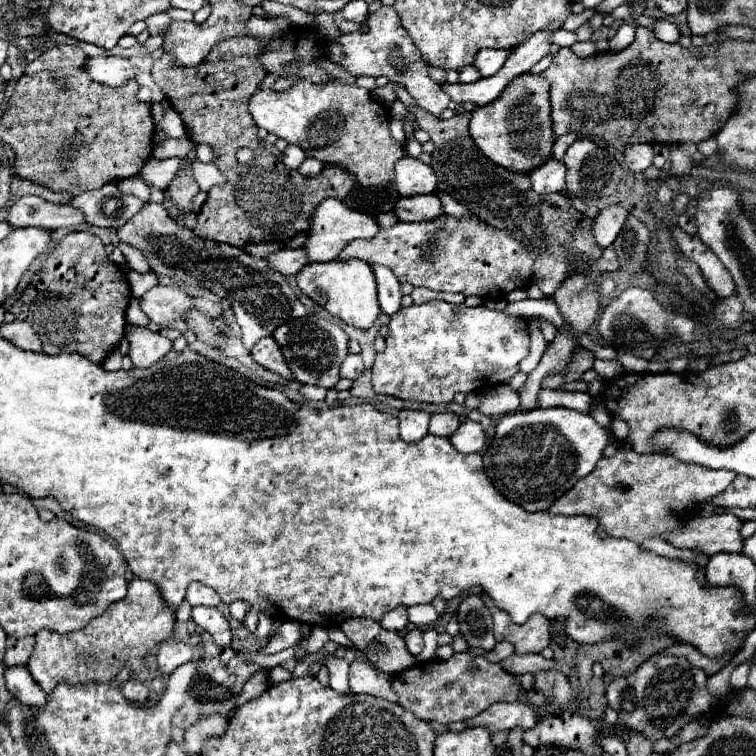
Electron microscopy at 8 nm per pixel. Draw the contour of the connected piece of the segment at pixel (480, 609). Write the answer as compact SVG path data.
M470 595L462 601L458 609L458 623L460 633L464 635L470 647L482 647L488 651L496 645L492 633L492 615L482 603L480 595Z

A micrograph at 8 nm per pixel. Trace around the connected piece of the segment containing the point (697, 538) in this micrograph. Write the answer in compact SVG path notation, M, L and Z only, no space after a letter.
M732 513L712 517L688 517L684 527L678 527L668 541L676 547L700 549L706 555L716 553L742 553L744 539L740 535L742 521Z

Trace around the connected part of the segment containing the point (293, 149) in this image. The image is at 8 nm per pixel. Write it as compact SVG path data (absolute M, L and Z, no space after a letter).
M288 145L284 151L282 151L282 163L290 169L298 169L300 163L306 159L306 153L302 151L302 147L298 145Z

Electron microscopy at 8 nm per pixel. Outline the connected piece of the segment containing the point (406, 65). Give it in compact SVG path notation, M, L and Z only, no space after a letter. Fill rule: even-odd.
M380 7L378 11L370 13L368 21L366 21L366 31L340 35L334 39L334 43L338 43L344 51L344 61L340 63L340 67L346 73L350 73L354 77L386 75L392 83L406 87L408 93L416 99L416 103L436 117L448 107L448 103L450 103L448 95L440 89L440 85L436 85L430 79L428 65L424 63L418 47L408 37L408 31L402 27L402 21L400 21L398 13L394 11L394 7Z

